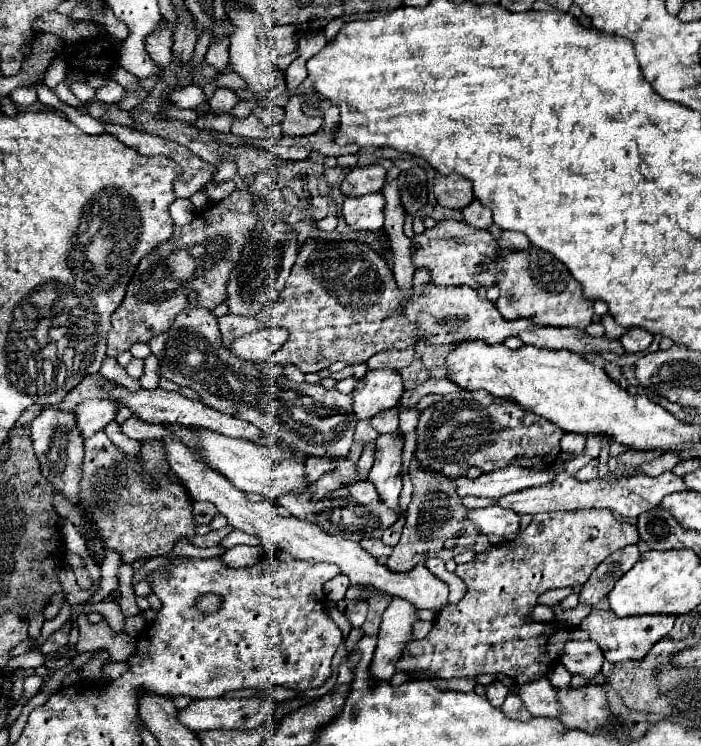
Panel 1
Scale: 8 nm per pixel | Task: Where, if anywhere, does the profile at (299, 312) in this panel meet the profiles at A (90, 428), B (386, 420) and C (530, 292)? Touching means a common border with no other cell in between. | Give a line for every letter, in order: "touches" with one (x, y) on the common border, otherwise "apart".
A: apart
B: apart
C: touches (534, 323)

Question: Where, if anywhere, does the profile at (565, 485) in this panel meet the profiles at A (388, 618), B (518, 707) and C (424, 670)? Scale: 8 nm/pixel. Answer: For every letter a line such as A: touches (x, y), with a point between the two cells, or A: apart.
A: apart
B: apart
C: touches (577, 509)

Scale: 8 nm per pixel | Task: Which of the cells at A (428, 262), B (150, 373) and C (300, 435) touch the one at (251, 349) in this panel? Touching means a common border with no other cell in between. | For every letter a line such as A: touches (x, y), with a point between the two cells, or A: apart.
A: apart
B: apart
C: touches (240, 358)

